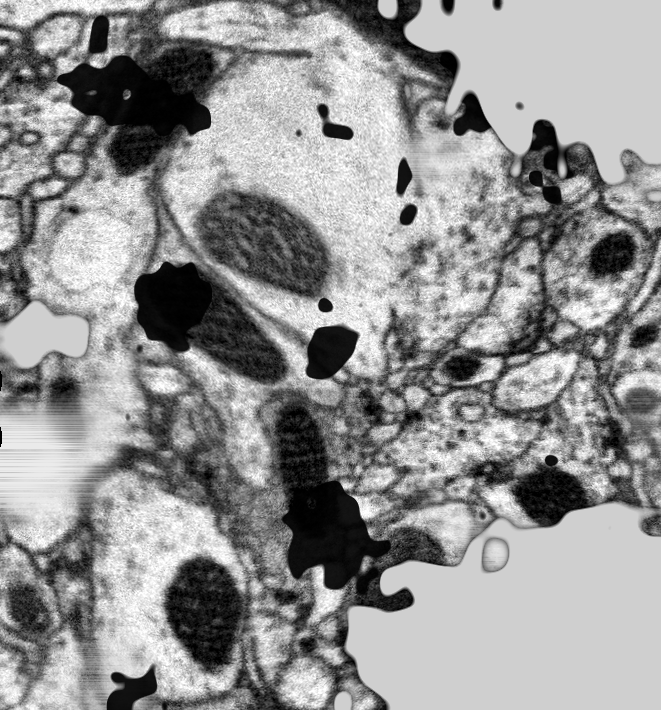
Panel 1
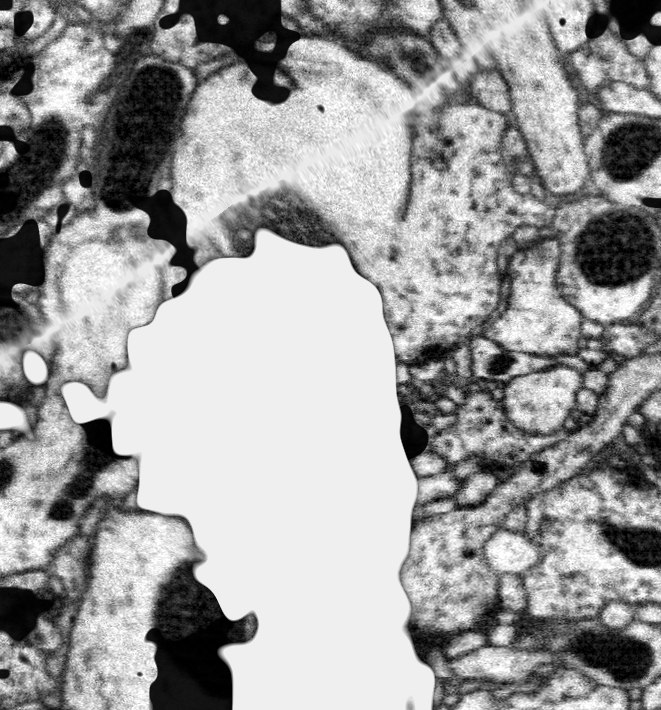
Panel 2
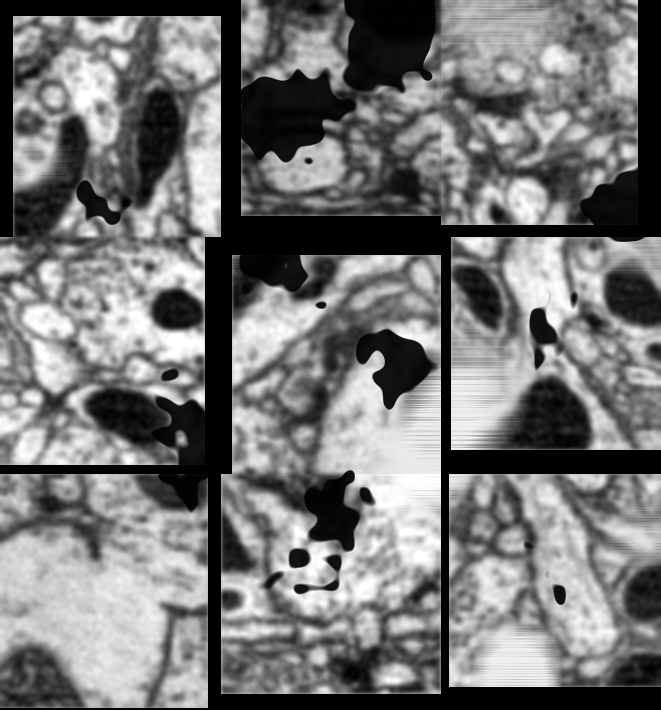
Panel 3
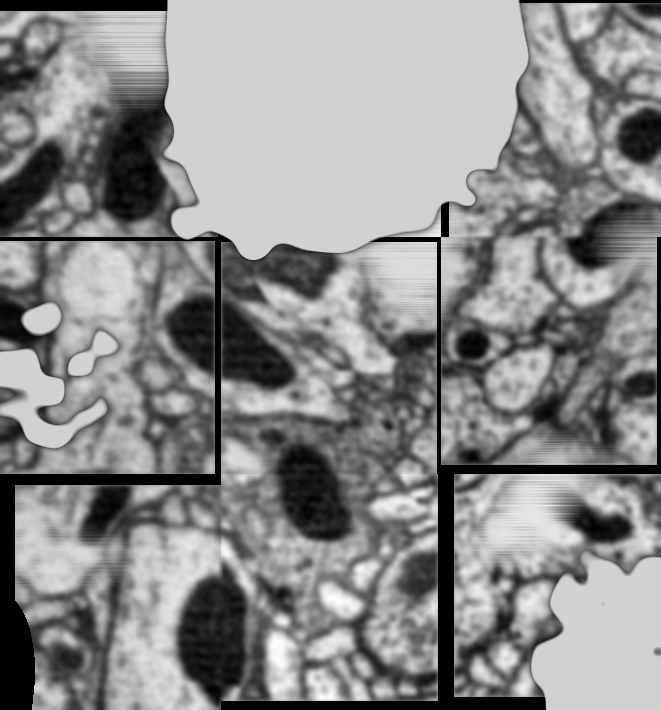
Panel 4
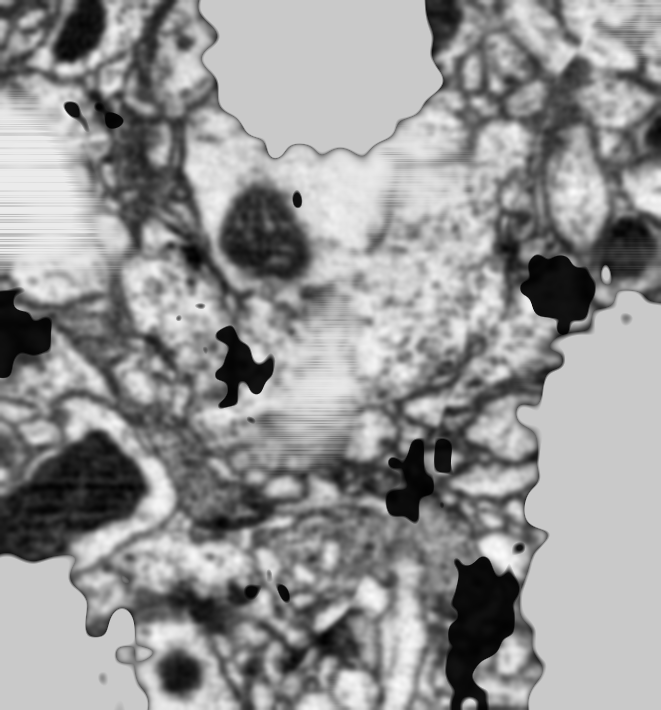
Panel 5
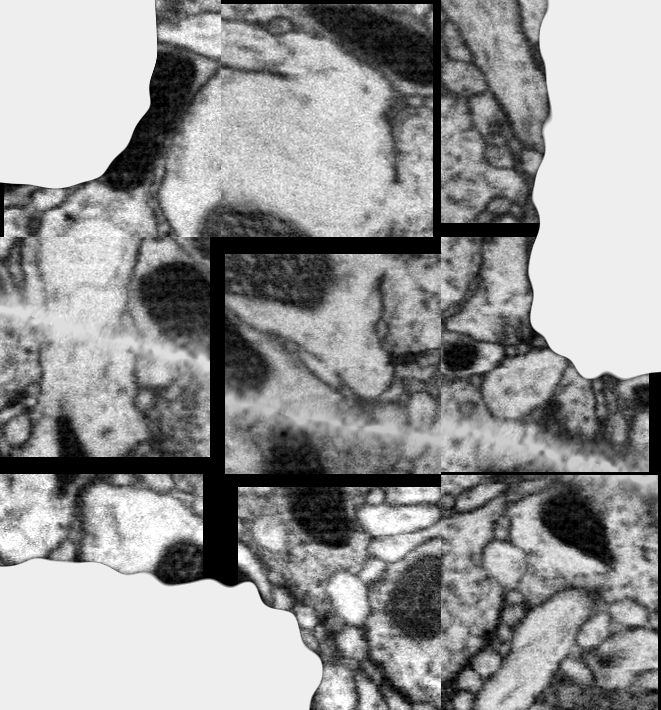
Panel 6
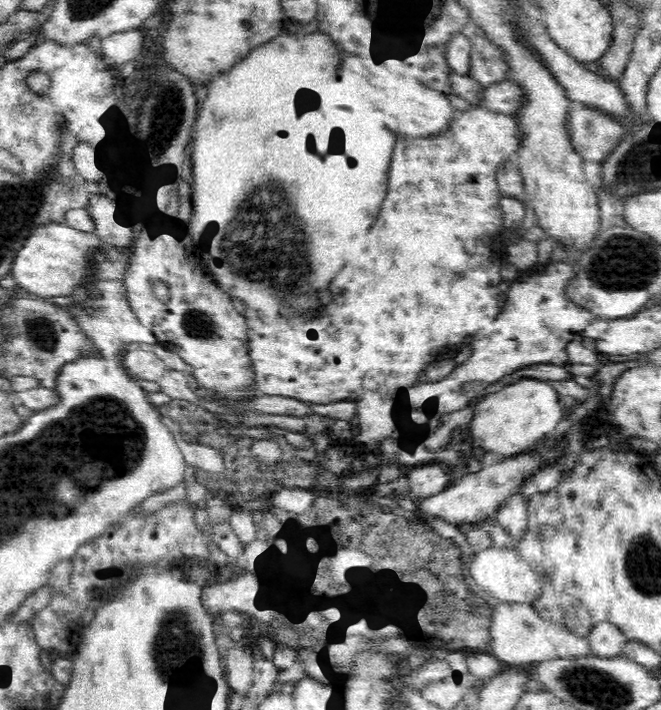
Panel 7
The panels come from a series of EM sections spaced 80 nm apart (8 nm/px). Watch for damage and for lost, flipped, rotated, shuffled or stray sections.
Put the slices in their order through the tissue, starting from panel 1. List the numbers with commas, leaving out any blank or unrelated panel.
1, 6, 4, 2, 3, 7, 5

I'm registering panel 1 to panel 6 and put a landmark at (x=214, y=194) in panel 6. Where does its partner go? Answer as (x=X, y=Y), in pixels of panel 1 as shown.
(x=217, y=182)

